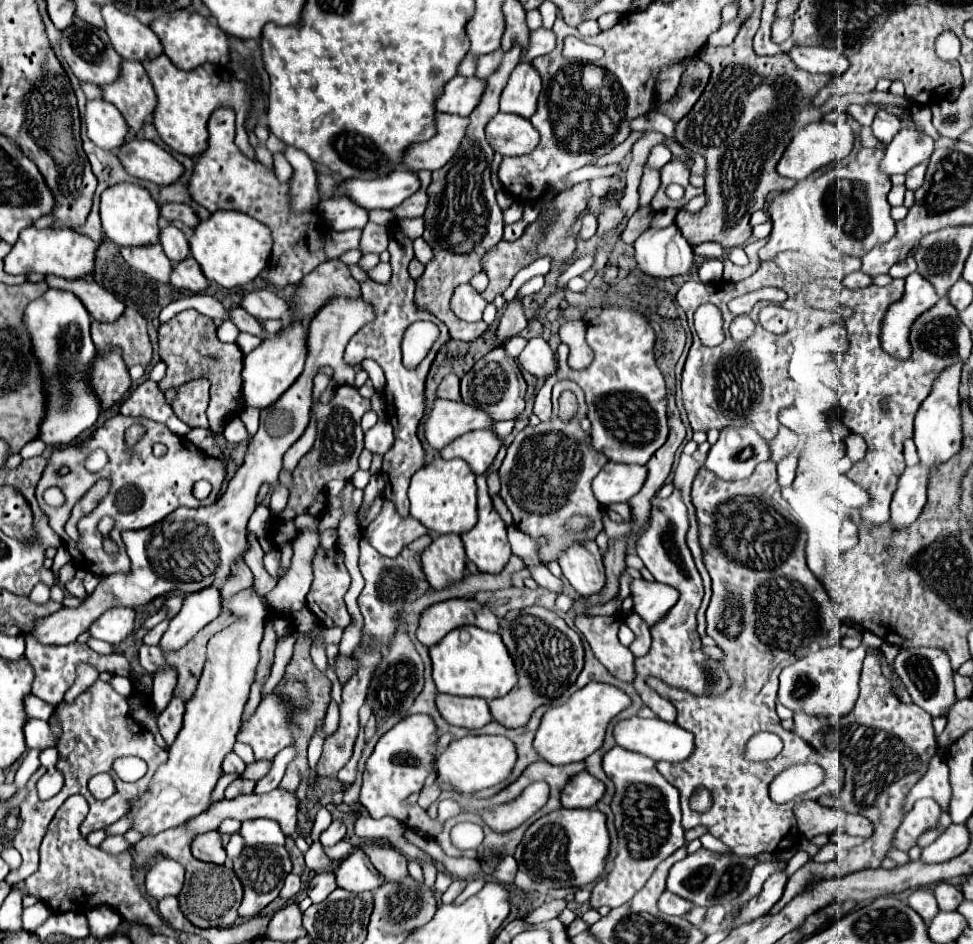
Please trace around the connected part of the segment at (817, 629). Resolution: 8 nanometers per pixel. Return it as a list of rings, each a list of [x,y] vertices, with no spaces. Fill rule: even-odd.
[[[761,462],[753,476],[741,482],[725,482],[709,470],[701,470],[693,482],[693,504],[701,524],[701,544],[709,552],[709,574],[713,580],[713,596],[707,608],[707,634],[725,652],[721,664],[729,672],[733,686],[723,696],[695,698],[683,690],[669,688],[657,678],[649,678],[647,684],[667,698],[677,708],[677,724],[695,736],[695,752],[683,762],[657,762],[657,770],[681,792],[683,830],[705,826],[709,834],[727,844],[737,856],[757,856],[761,852],[781,852],[793,848],[799,834],[793,816],[793,804],[801,800],[815,800],[830,808],[841,807],[841,788],[845,784],[845,771],[841,764],[841,751],[819,752],[793,732],[783,730],[775,712],[777,690],[769,688],[771,670],[781,662],[791,662],[801,650],[807,650],[811,642],[823,636],[821,610],[813,600],[813,572],[801,568],[801,564],[785,564],[785,568],[773,568],[773,572],[753,572],[753,568],[741,568],[733,560],[717,560],[717,544],[713,544],[713,508],[729,496],[757,496],[757,500],[769,500],[777,504],[781,488],[777,484],[777,466],[773,462]],[[759,730],[769,730],[781,736],[783,752],[767,762],[745,760],[745,744]],[[795,764],[815,764],[823,770],[823,782],[791,802],[775,804],[769,798],[771,780],[785,768]],[[697,788],[711,792],[713,804],[707,812],[697,814],[689,808],[689,798]]]

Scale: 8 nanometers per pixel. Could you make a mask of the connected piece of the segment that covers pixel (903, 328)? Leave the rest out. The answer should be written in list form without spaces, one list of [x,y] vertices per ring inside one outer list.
[[[913,272],[905,278],[905,294],[899,302],[891,304],[883,322],[881,330],[881,342],[883,350],[897,356],[907,358],[911,354],[909,344],[909,330],[921,312],[935,306],[939,300],[933,284],[925,280],[921,274]]]

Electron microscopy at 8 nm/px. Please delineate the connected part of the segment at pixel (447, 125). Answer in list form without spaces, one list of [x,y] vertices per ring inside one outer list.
[[[437,114],[437,134],[427,142],[413,144],[403,156],[403,166],[411,172],[439,170],[449,162],[453,152],[457,152],[467,126],[469,118]]]

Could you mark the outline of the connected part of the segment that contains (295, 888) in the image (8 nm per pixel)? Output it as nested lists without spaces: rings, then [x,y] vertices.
[[[289,874],[289,876],[285,878],[285,886],[283,886],[283,890],[281,890],[281,898],[289,900],[289,898],[293,898],[299,890],[301,890],[301,878],[299,878],[297,874]]]

